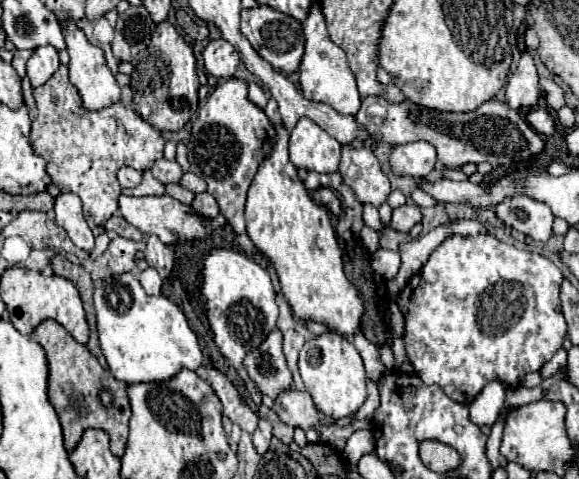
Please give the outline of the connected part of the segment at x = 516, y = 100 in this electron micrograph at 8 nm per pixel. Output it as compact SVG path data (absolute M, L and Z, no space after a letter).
M524 53L506 85L504 103L512 109L528 109L540 101L540 83L530 53Z

